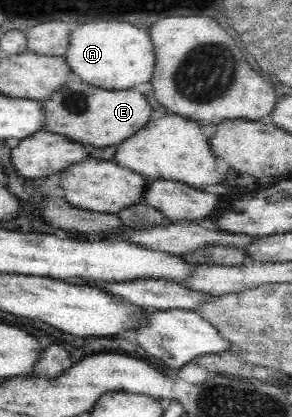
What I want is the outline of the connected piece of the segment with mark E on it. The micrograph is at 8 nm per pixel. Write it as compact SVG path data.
M73 77L65 81L56 91L51 93L51 97L40 102L40 107L44 112L44 130L55 133L59 136L67 137L70 141L81 145L91 145L94 148L119 146L137 134L150 120L153 119L153 109L147 102L145 95L141 91L133 89L107 90L86 84L81 79Z

